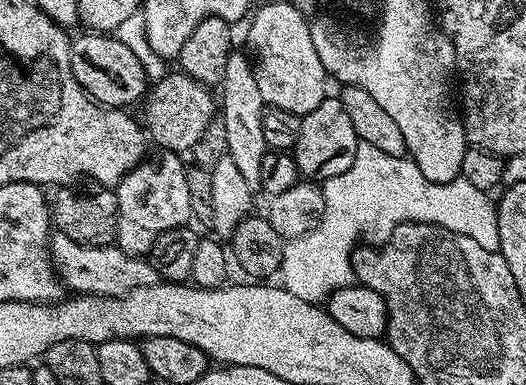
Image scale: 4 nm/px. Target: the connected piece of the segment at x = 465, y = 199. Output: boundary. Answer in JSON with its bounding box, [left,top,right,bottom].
[280,142,500,305]

